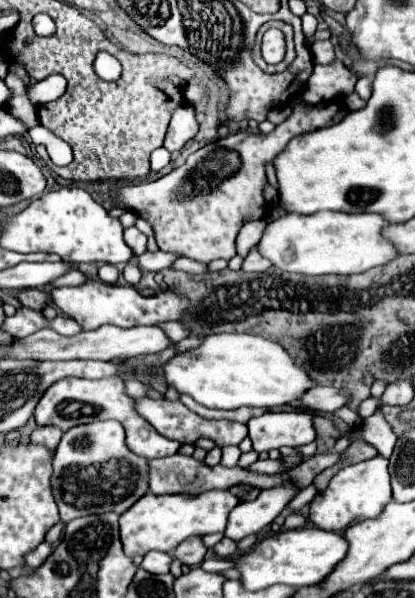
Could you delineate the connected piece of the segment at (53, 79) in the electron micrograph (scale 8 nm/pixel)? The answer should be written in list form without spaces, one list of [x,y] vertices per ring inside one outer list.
[[[50,75],[48,79],[38,81],[38,83],[27,87],[28,99],[30,99],[36,107],[42,105],[42,103],[56,101],[56,99],[66,91],[67,81],[62,75]]]

